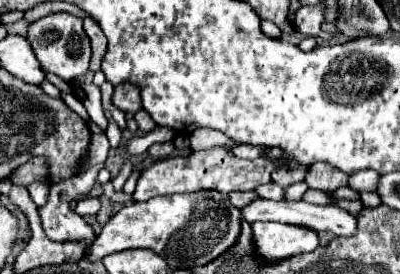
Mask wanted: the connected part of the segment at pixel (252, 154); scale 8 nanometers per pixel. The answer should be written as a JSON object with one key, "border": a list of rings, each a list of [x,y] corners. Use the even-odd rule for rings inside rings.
{"border":[[[238,145],[232,149],[232,155],[236,157],[246,157],[246,159],[256,159],[260,157],[260,149],[264,149],[262,145]]]}

